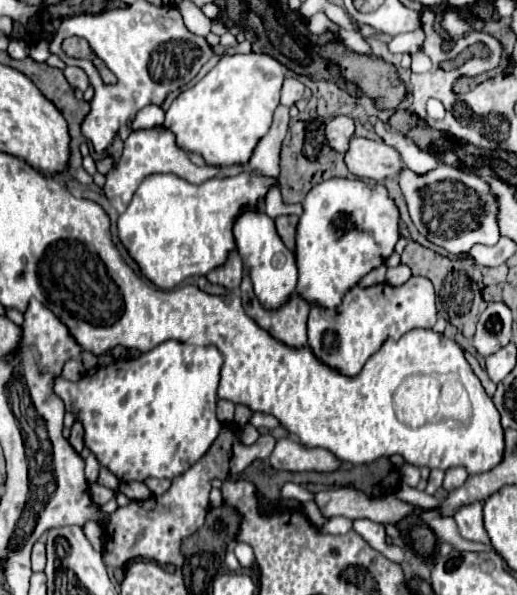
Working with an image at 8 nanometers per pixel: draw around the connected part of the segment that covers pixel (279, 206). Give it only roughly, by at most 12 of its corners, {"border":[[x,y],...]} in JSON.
{"border":[[277,187],[269,191],[265,213],[269,217],[297,215],[301,205],[285,205]]}

